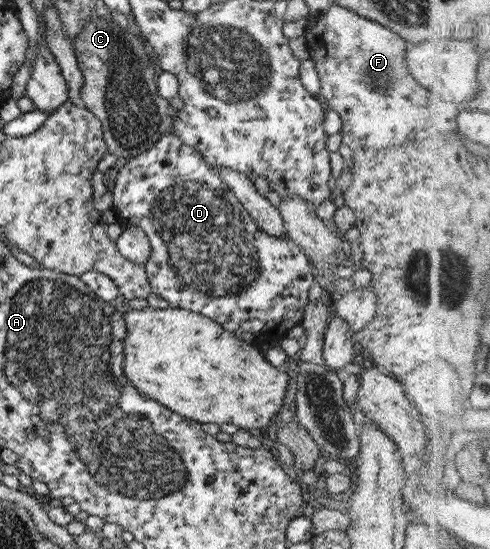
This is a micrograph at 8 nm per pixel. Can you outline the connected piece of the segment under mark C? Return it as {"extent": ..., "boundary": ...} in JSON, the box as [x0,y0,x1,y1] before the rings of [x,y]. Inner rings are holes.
{"extent":[71,17,179,158],"boundary":[[[94,17],[81,26],[71,44],[82,76],[82,106],[100,122],[102,140],[108,153],[117,158],[136,157],[154,145],[163,134],[171,132],[172,119],[179,111],[171,108],[169,102],[156,93],[154,81],[159,71],[144,38],[138,38],[130,29],[118,27],[112,19]]]}

